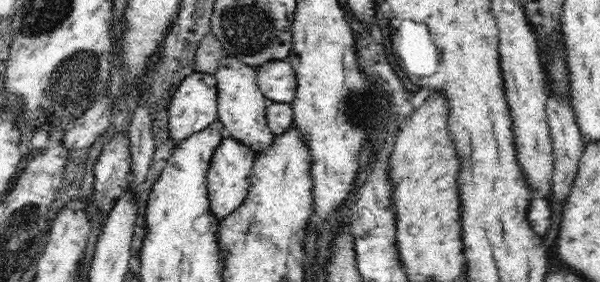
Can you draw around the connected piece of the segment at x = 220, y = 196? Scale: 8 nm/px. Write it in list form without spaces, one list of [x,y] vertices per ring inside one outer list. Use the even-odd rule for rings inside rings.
[[[225,134],[214,150],[208,171],[208,195],[210,198],[210,210],[218,221],[230,215],[247,196],[250,185],[250,174],[256,152],[252,146],[246,145],[236,138]]]

